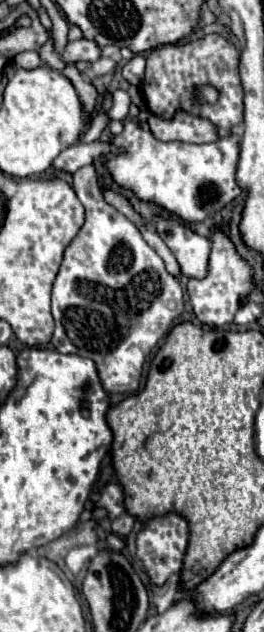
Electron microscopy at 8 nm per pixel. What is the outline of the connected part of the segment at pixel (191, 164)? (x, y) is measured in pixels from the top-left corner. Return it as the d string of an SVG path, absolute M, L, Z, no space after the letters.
M127 119L121 135L113 143L127 149L127 155L117 155L107 163L107 169L121 187L131 189L139 199L155 201L159 207L177 213L181 219L193 223L203 221L229 201L239 197L243 189L235 179L239 161L239 135L231 133L213 143L191 145L181 141L159 141L145 131L137 121Z

